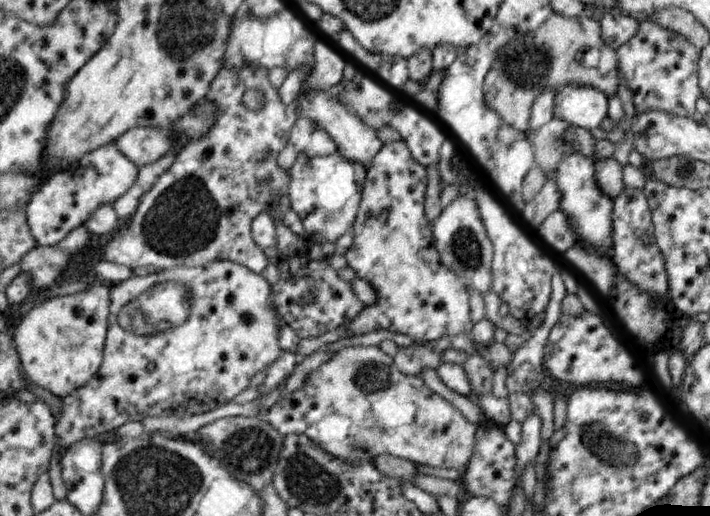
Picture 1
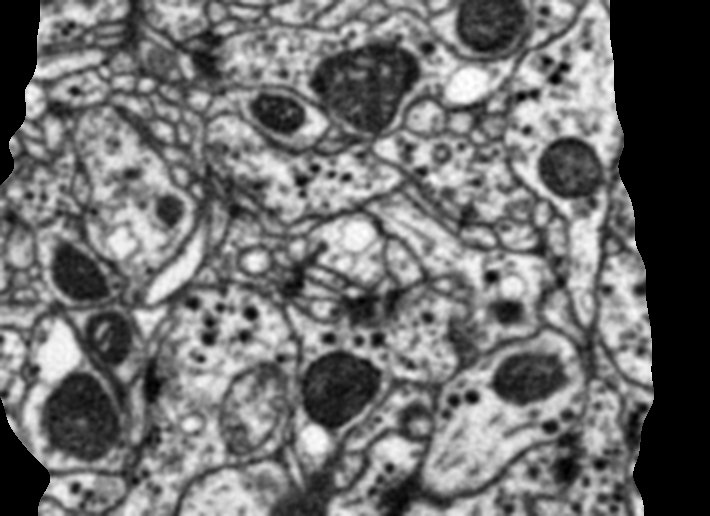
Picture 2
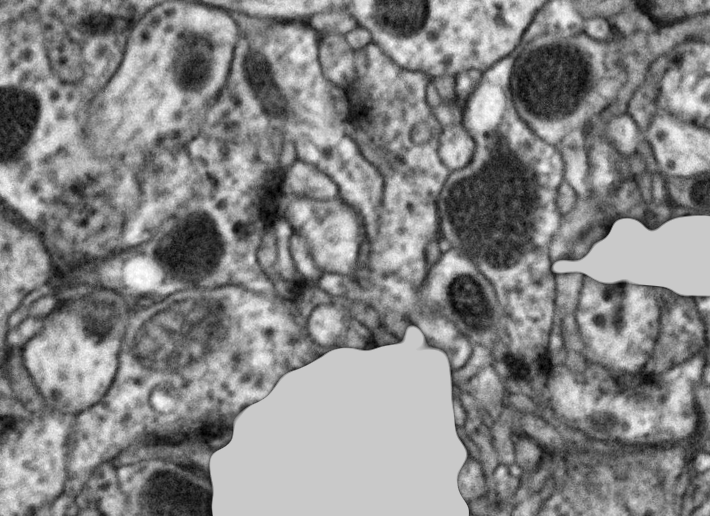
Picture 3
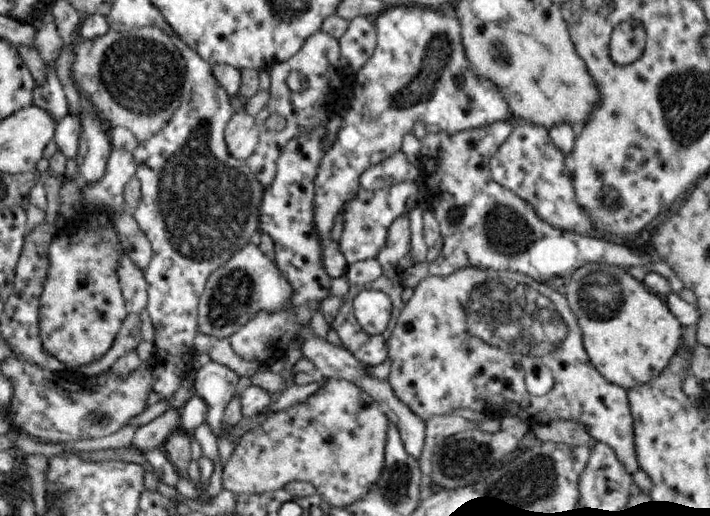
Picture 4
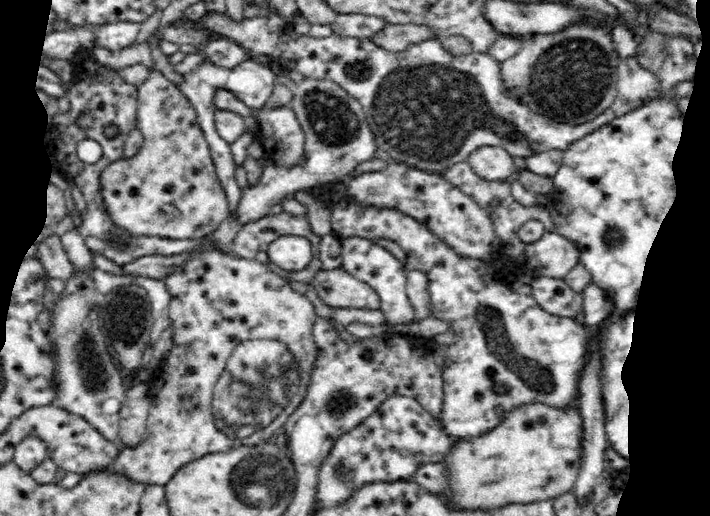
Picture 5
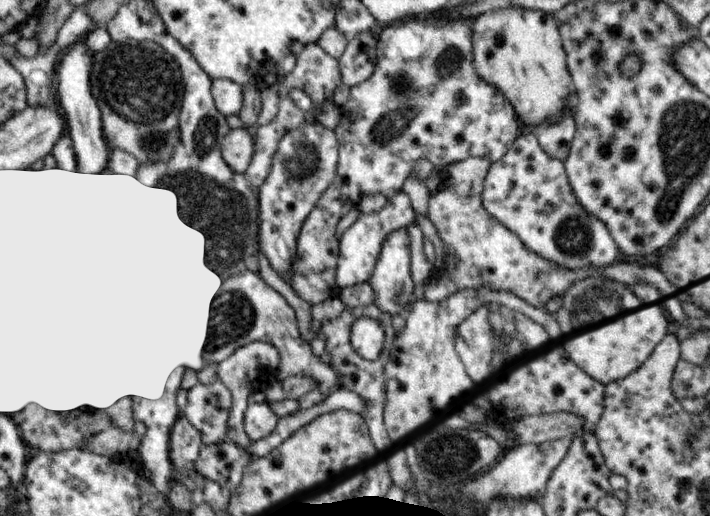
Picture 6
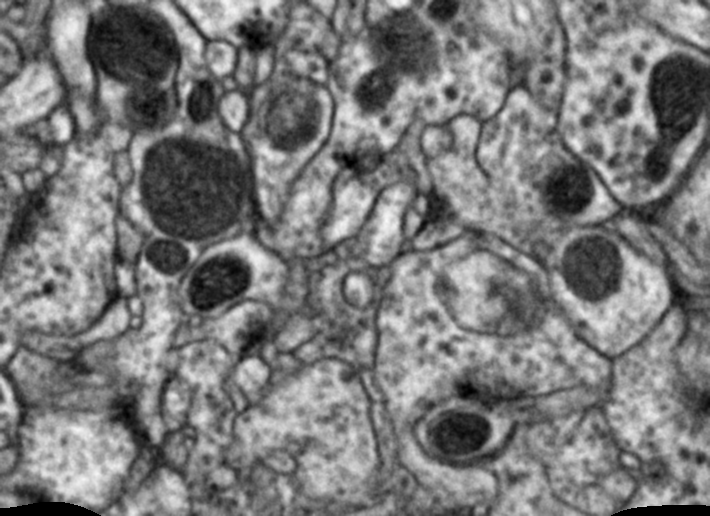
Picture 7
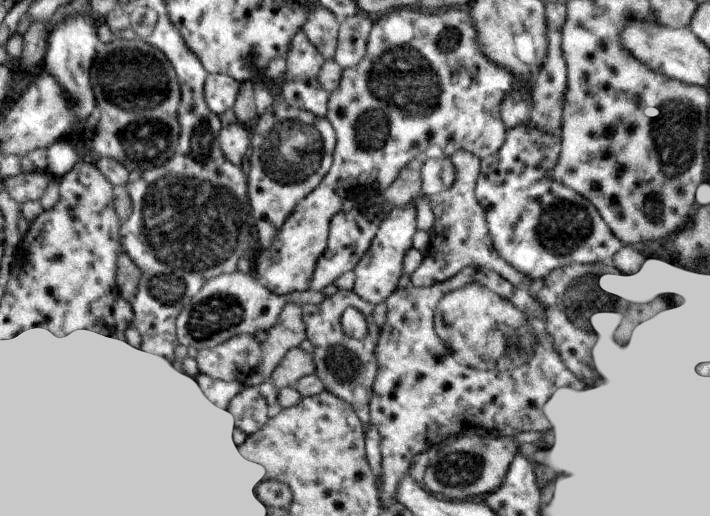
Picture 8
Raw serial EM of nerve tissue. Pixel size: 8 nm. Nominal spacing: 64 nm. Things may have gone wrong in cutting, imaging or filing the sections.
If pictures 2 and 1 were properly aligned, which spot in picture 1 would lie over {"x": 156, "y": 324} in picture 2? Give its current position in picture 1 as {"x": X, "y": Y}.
{"x": 254, "y": 399}

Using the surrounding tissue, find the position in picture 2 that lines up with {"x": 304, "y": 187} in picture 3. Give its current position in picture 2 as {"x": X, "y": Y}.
{"x": 395, "y": 270}

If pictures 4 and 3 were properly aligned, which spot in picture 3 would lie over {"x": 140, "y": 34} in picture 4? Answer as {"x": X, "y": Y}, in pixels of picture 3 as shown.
{"x": 554, "y": 39}

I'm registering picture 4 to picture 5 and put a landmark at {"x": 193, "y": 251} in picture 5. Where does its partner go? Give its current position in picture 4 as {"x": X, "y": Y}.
{"x": 388, "y": 406}

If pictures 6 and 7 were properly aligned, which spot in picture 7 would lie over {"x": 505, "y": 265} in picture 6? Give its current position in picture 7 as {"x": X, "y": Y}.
{"x": 499, "y": 218}

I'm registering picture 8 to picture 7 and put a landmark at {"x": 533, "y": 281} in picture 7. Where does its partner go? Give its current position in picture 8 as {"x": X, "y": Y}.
{"x": 532, "y": 318}

